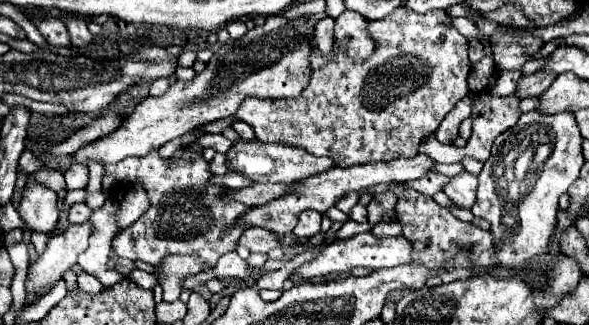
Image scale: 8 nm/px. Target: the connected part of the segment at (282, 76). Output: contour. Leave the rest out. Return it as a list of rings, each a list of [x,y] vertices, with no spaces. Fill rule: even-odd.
[[[285,16],[267,18],[265,24],[247,30],[239,40],[223,44],[205,70],[193,80],[175,80],[169,90],[157,98],[149,96],[125,116],[121,126],[111,134],[81,146],[73,156],[73,164],[87,166],[91,160],[99,164],[115,164],[129,156],[143,156],[161,148],[173,138],[191,132],[197,126],[219,118],[233,116],[245,96],[257,98],[295,98],[311,78],[309,50],[315,40],[315,30],[303,18],[287,20]]]

